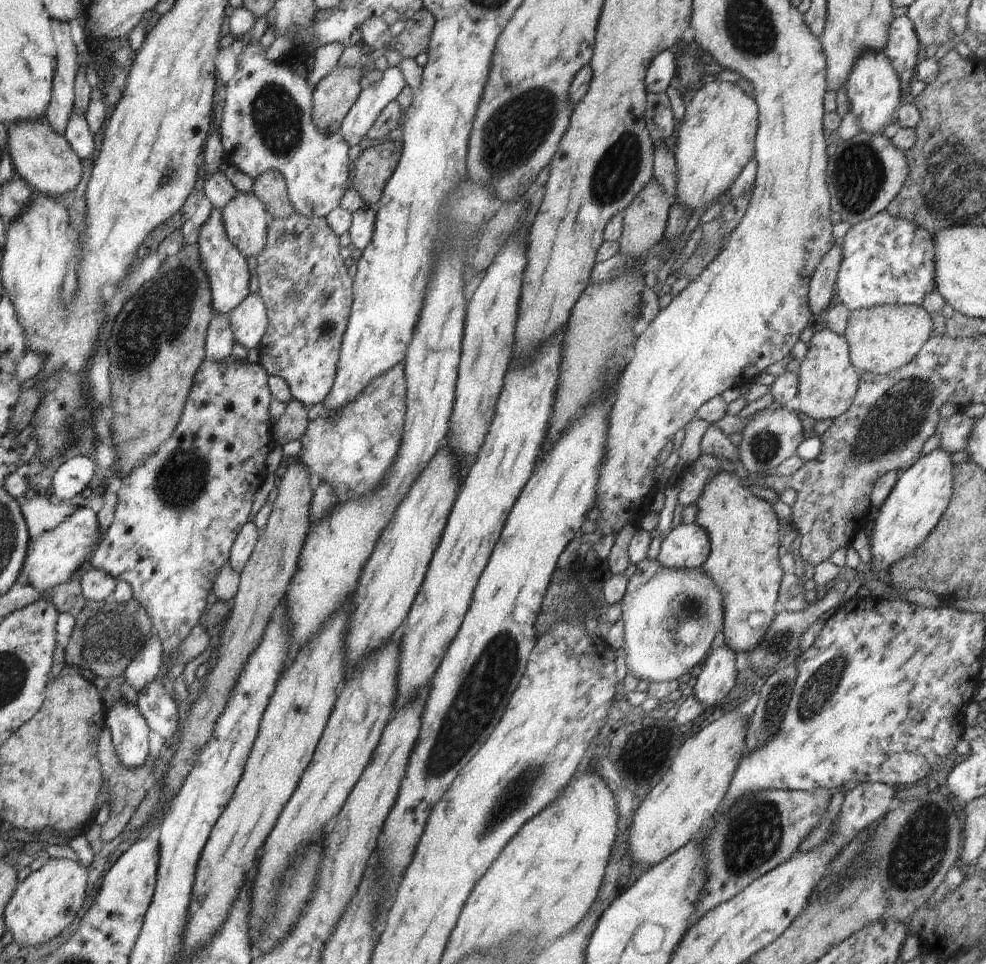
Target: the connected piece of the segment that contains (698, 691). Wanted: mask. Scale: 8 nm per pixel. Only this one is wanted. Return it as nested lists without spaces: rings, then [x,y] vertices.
[[[725,642],[709,651],[708,658],[702,663],[702,671],[697,677],[692,695],[706,709],[718,704],[736,684],[738,671],[735,658],[736,653]]]

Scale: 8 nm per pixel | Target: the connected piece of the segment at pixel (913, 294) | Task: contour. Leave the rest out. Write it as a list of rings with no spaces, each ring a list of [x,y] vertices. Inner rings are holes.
[[[888,211],[875,214],[868,220],[852,225],[839,241],[841,245],[842,262],[837,274],[836,288],[838,298],[849,310],[874,305],[899,304],[920,305],[928,292],[934,289],[933,254],[935,244],[933,236],[926,229],[921,229],[909,220],[892,216]]]

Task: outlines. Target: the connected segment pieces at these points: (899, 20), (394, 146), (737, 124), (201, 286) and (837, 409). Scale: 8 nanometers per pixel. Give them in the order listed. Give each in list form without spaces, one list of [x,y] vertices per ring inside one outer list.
[[[896,17],[889,26],[885,55],[898,73],[901,89],[908,90],[915,80],[918,51],[922,44],[916,36],[912,21],[907,17]]]
[[[387,140],[365,149],[354,161],[352,186],[366,206],[375,208],[382,198],[384,185],[396,170],[402,151],[402,140]]]
[[[716,79],[695,92],[689,106],[685,107],[683,122],[680,123],[676,139],[672,141],[672,153],[677,168],[676,202],[693,214],[696,210],[710,208],[730,189],[744,166],[755,155],[758,117],[759,110],[752,94],[742,91],[736,83]]]
[[[192,240],[187,246],[180,245],[179,251],[160,266],[160,270],[154,274],[154,278],[152,278],[150,282],[146,282],[146,284],[138,290],[138,294],[136,294],[134,298],[130,298],[130,300],[124,304],[124,312],[120,312],[120,314],[116,316],[116,322],[114,322],[112,334],[110,334],[116,342],[108,342],[108,350],[112,350],[112,362],[114,362],[114,366],[110,366],[109,368],[111,384],[111,404],[109,408],[111,408],[115,414],[110,422],[110,432],[112,432],[110,444],[112,444],[116,450],[116,456],[111,465],[111,469],[114,470],[116,474],[120,474],[120,478],[127,477],[135,467],[144,463],[147,457],[154,454],[174,434],[174,429],[179,423],[186,399],[190,394],[194,375],[198,367],[207,358],[205,355],[205,338],[213,313],[213,302],[208,275],[200,270],[197,244]]]
[[[826,328],[817,331],[813,334],[807,357],[804,361],[800,361],[800,373],[798,375],[798,398],[801,400],[800,412],[819,420],[830,419],[834,420],[839,417],[851,405],[853,398],[857,393],[857,384],[859,381],[860,372],[855,368],[849,359],[849,346],[847,340]]]

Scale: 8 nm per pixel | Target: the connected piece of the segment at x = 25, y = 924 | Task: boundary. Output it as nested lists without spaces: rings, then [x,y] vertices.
[[[50,858],[40,870],[33,871],[23,882],[18,883],[3,914],[5,928],[15,942],[35,947],[64,933],[64,928],[75,925],[78,910],[84,904],[88,874],[78,860]]]

